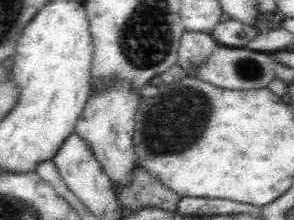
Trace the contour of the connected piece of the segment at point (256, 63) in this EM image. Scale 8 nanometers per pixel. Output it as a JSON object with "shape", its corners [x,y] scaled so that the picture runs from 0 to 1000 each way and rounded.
{"shape":[[[745,205],[735,232],[673,305],[673,355],[762,405],[905,405],[942,345],[932,327],[925,255],[905,236],[871,236],[837,218],[789,218]]]}

